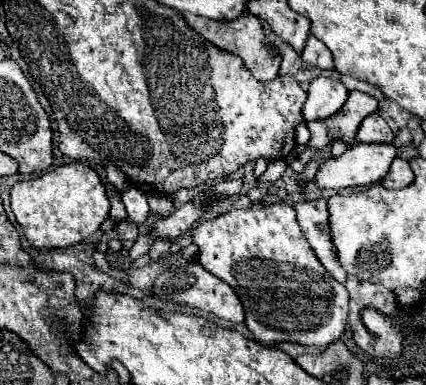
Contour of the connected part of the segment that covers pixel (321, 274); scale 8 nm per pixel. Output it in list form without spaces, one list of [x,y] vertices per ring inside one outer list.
[[[253,204],[243,210],[225,212],[213,220],[199,224],[193,230],[193,242],[197,244],[197,254],[193,256],[193,260],[197,260],[211,274],[225,280],[237,292],[245,308],[245,324],[257,340],[265,344],[297,342],[305,346],[325,348],[327,344],[341,338],[347,324],[349,294],[345,286],[329,278],[313,250],[309,250],[309,244],[305,242],[305,236],[297,226],[295,210],[291,204]]]

